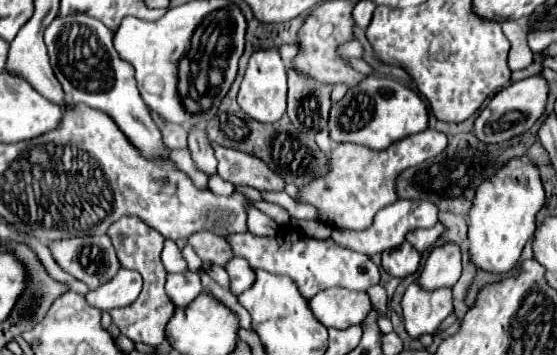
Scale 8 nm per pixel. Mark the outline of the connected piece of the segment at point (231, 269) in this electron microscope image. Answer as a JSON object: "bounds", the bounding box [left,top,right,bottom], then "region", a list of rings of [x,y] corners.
{"bounds":[226,258,256,294],"region":[[[232,258],[228,264],[226,264],[226,272],[230,276],[230,290],[232,294],[240,294],[244,290],[248,290],[252,286],[252,280],[256,278],[254,270],[250,268],[248,260],[246,258]]]}

